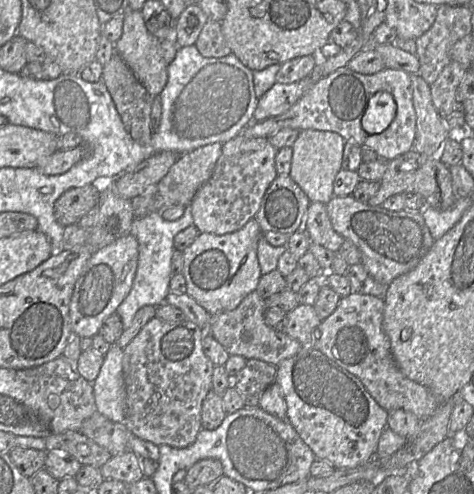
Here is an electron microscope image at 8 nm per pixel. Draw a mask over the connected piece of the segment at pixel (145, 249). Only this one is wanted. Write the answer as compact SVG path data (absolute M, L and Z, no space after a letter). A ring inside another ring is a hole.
M187 205L185 206L185 211L184 211L184 214L177 220L173 220L173 221L168 221L166 219L164 219L162 217L162 215L159 214L159 212L152 212L152 213L149 213L148 215L146 215L145 217L142 217L142 218L136 218L133 220L132 224L131 224L131 228L130 228L130 232L129 234L133 235L136 240L138 241L138 250L139 250L139 257L138 257L138 266L137 266L137 271L136 271L136 274L135 274L135 278L134 278L134 281L133 281L133 285L132 285L132 288L129 292L129 294L126 296L126 298L122 301L122 303L117 307L116 309L116 313L118 313L120 315L120 318L121 318L121 321L122 321L122 324L123 324L123 327L124 327L124 332L122 333L122 335L119 337L119 339L116 341L115 344L112 344L112 345L118 345L120 346L120 341L124 335L124 333L130 328L130 326L132 325L132 322L134 320L134 317L137 313L137 311L139 309L141 309L142 307L146 306L146 305L153 305L153 306L159 306L160 304L166 302L166 297L167 295L169 294L170 292L170 288L169 288L169 283L170 283L170 278L173 274L172 272L172 269L171 269L171 260L172 260L172 255L173 255L173 252L175 250L175 247L174 247L174 243L173 243L173 239L174 239L174 236L182 231L183 229L187 228L188 226L190 225L193 225L193 217L192 217L192 211L191 211L191 206Z

